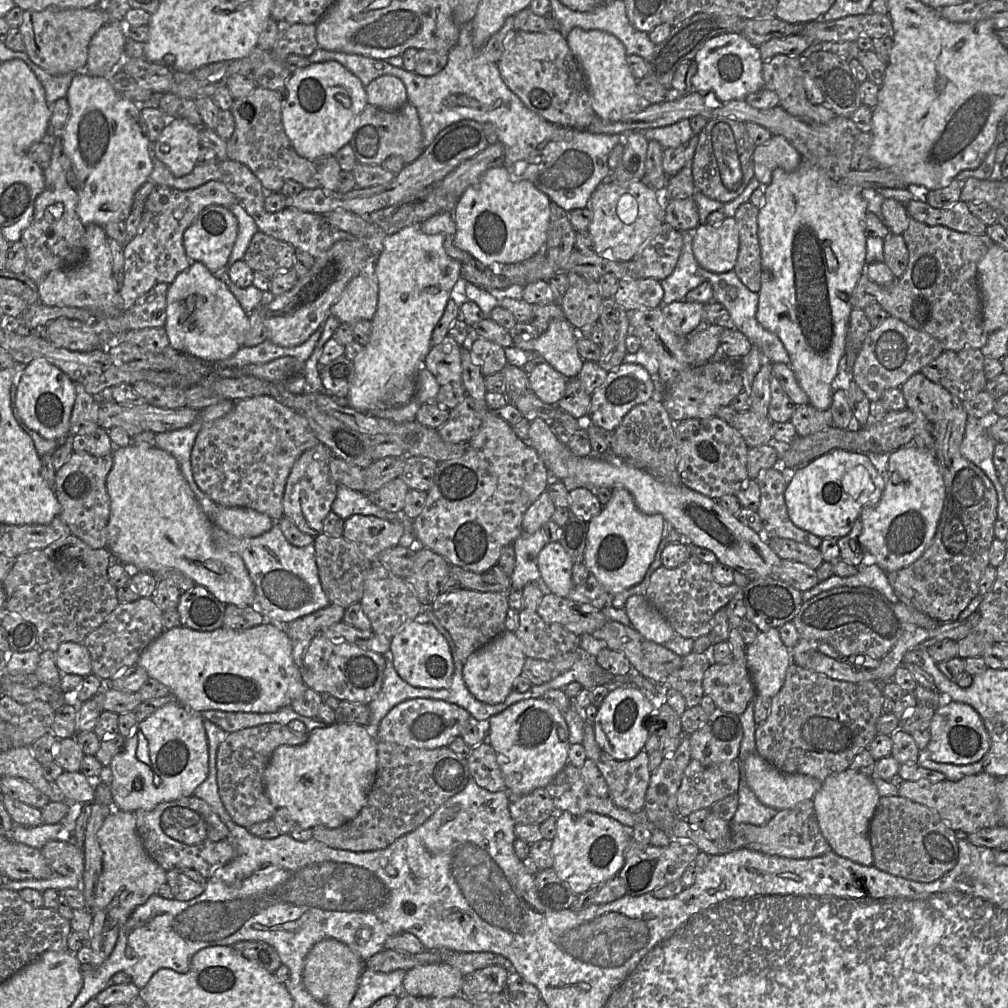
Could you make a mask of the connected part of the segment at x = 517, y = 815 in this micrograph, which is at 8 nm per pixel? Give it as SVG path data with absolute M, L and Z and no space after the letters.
M544 788L526 795L508 794L509 811L517 824L540 826L555 811L554 804Z

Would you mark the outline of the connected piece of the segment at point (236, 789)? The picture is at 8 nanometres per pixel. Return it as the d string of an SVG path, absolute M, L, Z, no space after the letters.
M265 723L230 732L220 743L217 750L217 784L220 798L232 820L240 826L249 828L252 825L271 819L276 807L271 803L263 782L263 773L273 751L282 745L300 745L307 739L306 734L291 731L287 725Z

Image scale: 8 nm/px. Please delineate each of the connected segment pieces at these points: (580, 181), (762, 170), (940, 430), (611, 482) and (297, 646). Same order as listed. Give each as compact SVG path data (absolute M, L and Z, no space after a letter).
M472 21L460 28L458 41L449 51L448 61L444 69L430 77L396 68L385 60L377 60L358 54L333 52L321 48L315 50L308 59L311 63L338 62L354 74L364 87L382 75L391 75L400 79L406 88L408 103L415 106L419 116L423 150L434 141L442 130L459 121L472 120L481 124L493 124L498 132L498 142L504 146L503 167L514 177L530 181L539 191L547 195L551 202L567 212L589 206L591 195L604 182L611 171L608 166L610 152L616 145L622 144L622 135L594 134L587 130L559 126L529 110L504 83L498 64L487 61L481 50L474 48L472 44Z
M772 136L767 142L757 145L753 153L754 178L762 186L772 180L776 168L794 171L802 164L799 152L783 136Z
M922 373L913 374L900 387L906 407L921 413L931 424L936 459L945 485L945 503L936 534L923 554L912 564L887 573L899 600L941 622L955 622L978 595L979 581L989 566L990 550L997 520L997 493L991 480L961 455L967 412L962 401Z
M536 418L530 422L528 443L543 460L551 480L561 481L570 491L587 488L591 491L604 487L622 487L628 490L638 510L644 514L661 514L691 543L712 551L721 564L744 574L750 580L769 577L780 558L765 542L763 536L743 525L737 518L721 508L715 499L709 498L683 485L670 485L656 480L651 474L611 455L608 459L595 456L574 455L566 444L560 442L550 428L550 422Z
M330 603L325 608L286 624L285 632L292 644L293 660L300 671L304 654L312 639L326 628L342 622L344 613L345 608Z

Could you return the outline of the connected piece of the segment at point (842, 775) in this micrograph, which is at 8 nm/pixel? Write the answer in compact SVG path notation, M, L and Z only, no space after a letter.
M850 768L831 774L822 782L812 801L820 831L834 853L860 865L873 865L869 825L879 799L873 779Z

